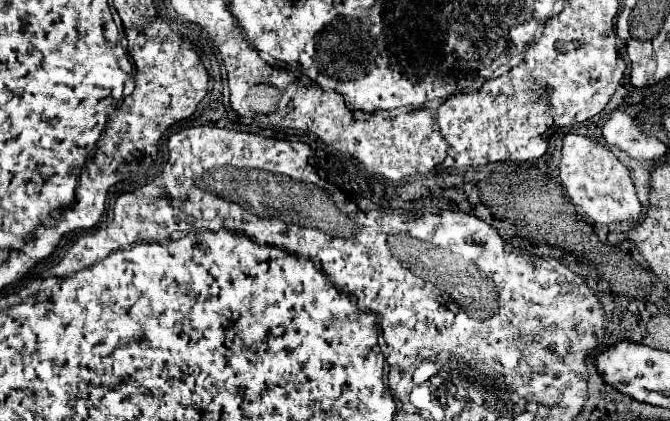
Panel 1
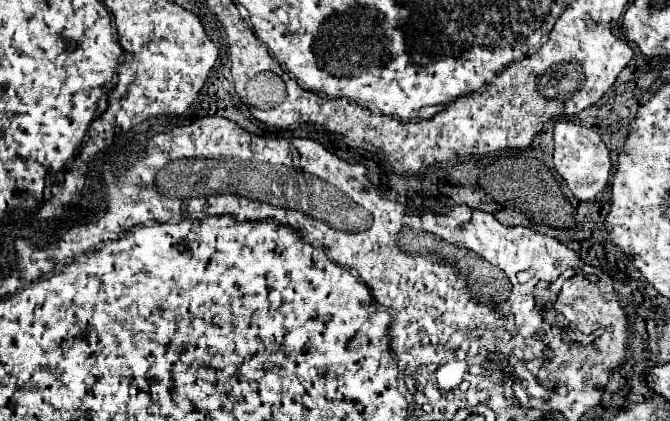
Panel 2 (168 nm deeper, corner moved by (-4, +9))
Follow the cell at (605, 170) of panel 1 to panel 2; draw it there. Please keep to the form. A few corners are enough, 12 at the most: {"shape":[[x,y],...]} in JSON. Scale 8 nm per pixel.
{"shape":[[573,122],[553,130],[553,162],[575,198],[609,184],[601,136]]}

